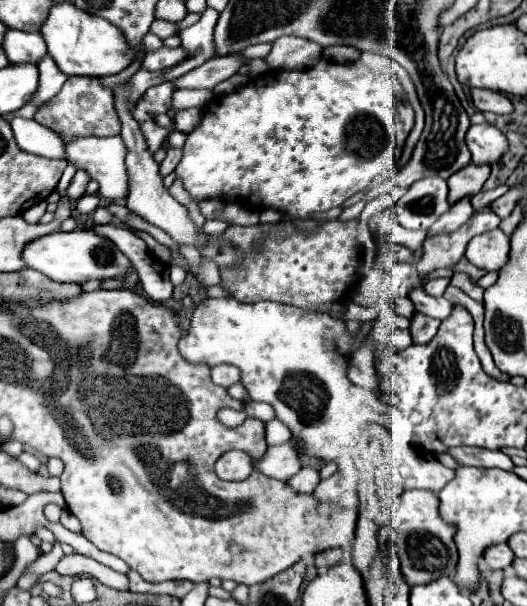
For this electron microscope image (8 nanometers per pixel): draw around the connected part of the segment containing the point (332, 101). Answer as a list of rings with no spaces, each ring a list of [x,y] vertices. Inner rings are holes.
[[[320,61],[304,71],[268,71],[254,77],[240,91],[216,97],[204,109],[200,125],[186,139],[176,177],[182,179],[184,189],[192,197],[236,197],[258,209],[278,209],[292,219],[308,219],[314,213],[340,207],[348,197],[362,189],[367,193],[383,188],[384,194],[375,197],[381,211],[372,215],[368,222],[365,218],[361,221],[369,227],[372,235],[376,235],[377,239],[373,237],[375,242],[394,244],[394,227],[406,229],[398,223],[394,205],[409,188],[400,190],[393,178],[401,170],[396,169],[396,165],[406,137],[414,127],[414,111],[406,101],[406,93],[396,75],[372,75],[360,67],[364,65],[358,61]]]

